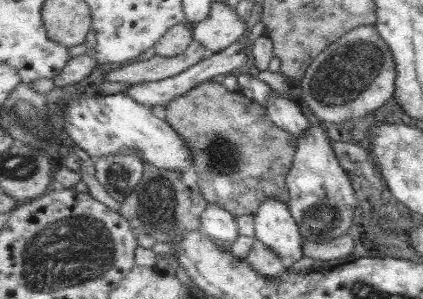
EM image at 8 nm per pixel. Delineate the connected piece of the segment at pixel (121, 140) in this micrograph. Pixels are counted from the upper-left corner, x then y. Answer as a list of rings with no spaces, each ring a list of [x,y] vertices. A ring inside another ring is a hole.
[[[124,92],[110,95],[109,93],[97,93],[92,97],[78,97],[68,100],[64,106],[64,122],[66,133],[80,149],[84,149],[94,160],[115,153],[132,152],[143,158],[143,163],[151,163],[158,169],[171,169],[172,171],[186,171],[187,165],[192,164],[190,150],[184,140],[174,131],[174,128],[162,119],[158,119],[151,108],[134,101]]]

